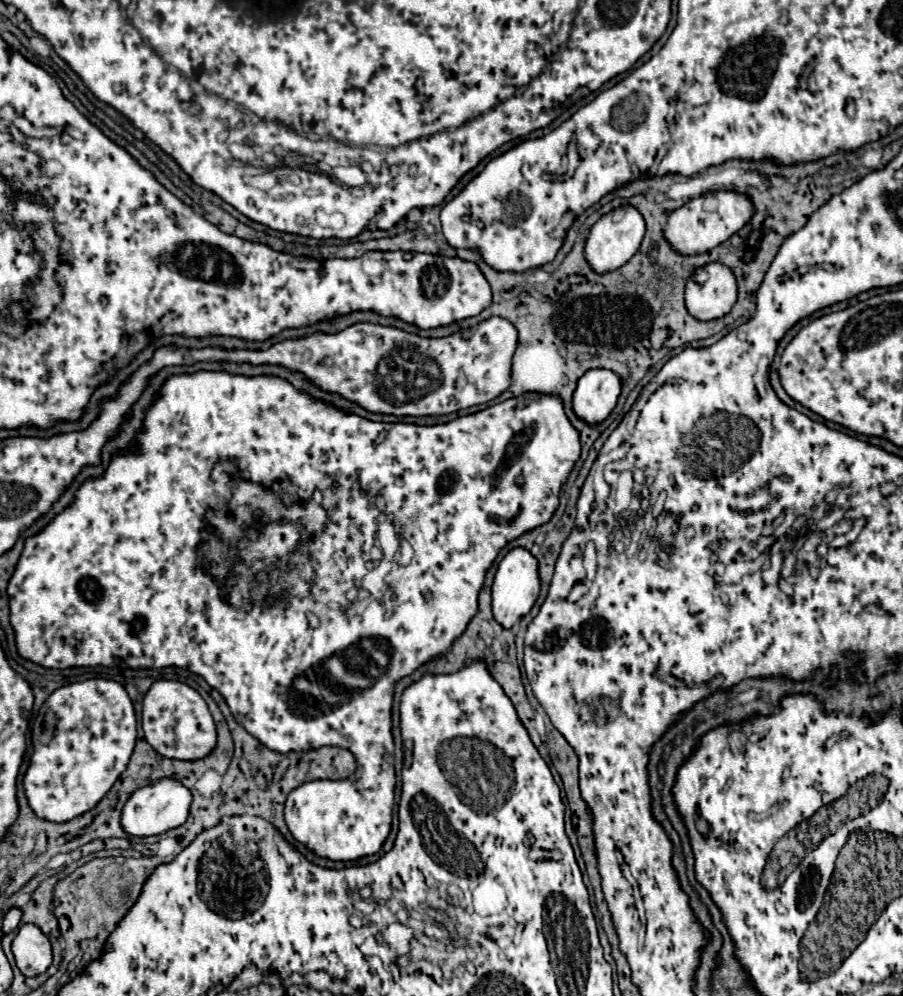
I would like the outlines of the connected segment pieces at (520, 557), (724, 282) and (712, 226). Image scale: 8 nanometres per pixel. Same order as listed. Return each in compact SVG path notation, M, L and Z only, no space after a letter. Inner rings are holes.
M514 547L500 561L494 583L492 583L492 611L496 621L504 625L504 629L514 627L534 605L540 593L540 577L538 577L538 561L524 547Z
M708 263L686 281L684 301L688 313L698 321L712 321L730 313L738 297L734 273L720 263Z
M718 191L706 193L696 199L686 201L680 209L674 209L668 215L668 223L664 227L664 237L672 245L676 253L682 255L698 255L714 249L716 245L724 243L730 235L734 235L744 223L752 217L752 203L748 197L734 193L734 191Z

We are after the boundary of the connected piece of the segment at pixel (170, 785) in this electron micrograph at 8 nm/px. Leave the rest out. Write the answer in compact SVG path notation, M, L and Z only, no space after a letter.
M164 777L164 779L158 779L156 783L150 783L150 785L144 785L144 787L136 789L130 795L130 799L122 807L120 823L122 823L122 829L128 835L134 835L134 837L162 835L162 833L166 833L170 829L176 829L176 827L186 823L190 803L192 803L190 789L174 777Z

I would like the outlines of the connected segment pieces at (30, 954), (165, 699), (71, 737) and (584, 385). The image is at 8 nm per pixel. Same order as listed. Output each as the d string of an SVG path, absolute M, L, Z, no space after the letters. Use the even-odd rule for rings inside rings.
M22 925L14 937L12 953L18 969L26 977L44 973L52 963L52 947L44 933L34 925Z
M160 679L148 689L142 707L142 729L146 741L160 755L172 759L192 761L192 757L206 757L212 751L212 745L216 745L216 727L206 701L198 691L180 681Z
M86 679L80 683L64 685L46 699L44 709L52 711L58 723L52 739L46 745L40 743L34 747L30 767L24 775L24 789L30 807L40 819L62 823L92 809L126 769L136 745L136 711L126 689L110 679Z
M590 369L584 373L572 395L574 413L588 425L602 423L616 407L620 395L620 377L608 369Z

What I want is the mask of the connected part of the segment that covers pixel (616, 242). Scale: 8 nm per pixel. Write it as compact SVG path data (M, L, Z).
M626 205L626 207L618 207L610 213L606 213L600 221L596 221L590 229L590 235L586 239L586 261L590 265L592 271L596 273L608 273L608 271L616 271L618 267L622 267L640 247L640 241L644 239L644 219L640 215L638 209Z

